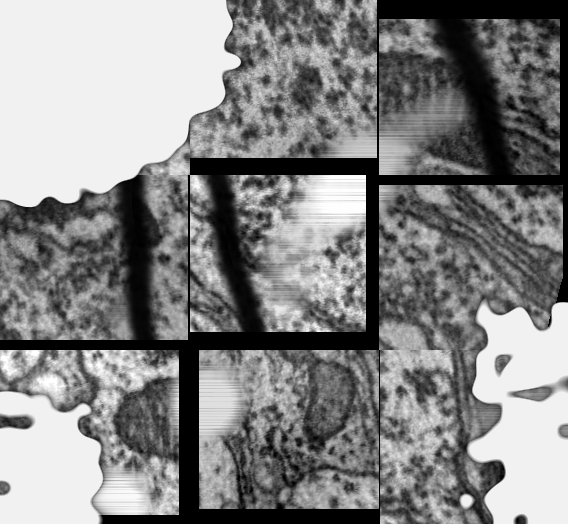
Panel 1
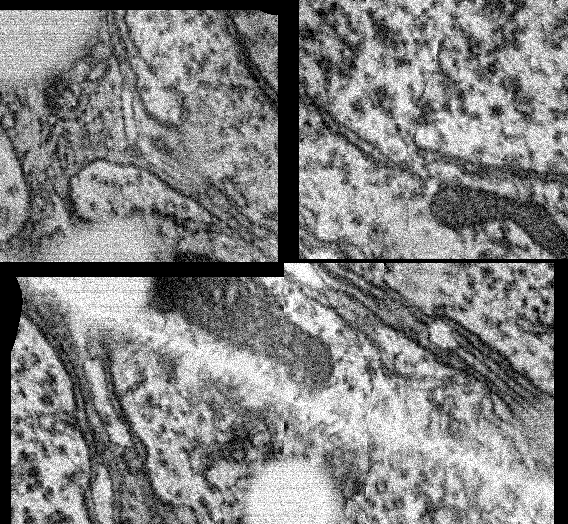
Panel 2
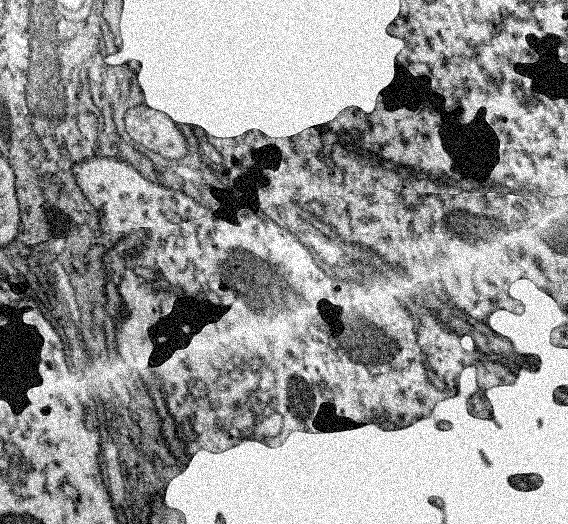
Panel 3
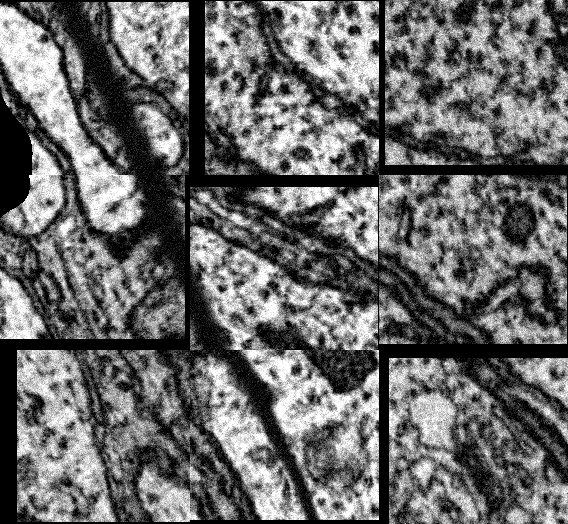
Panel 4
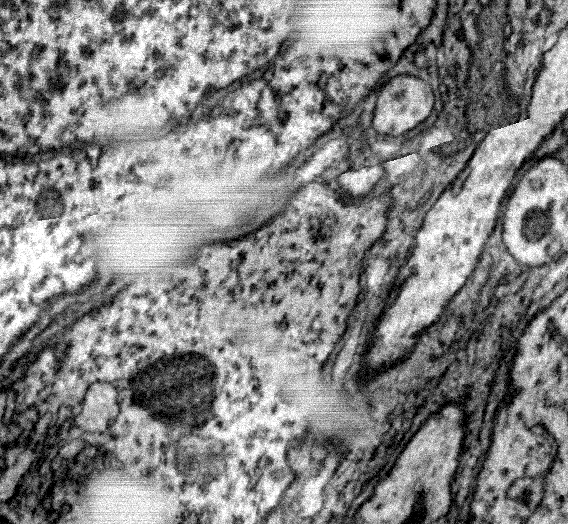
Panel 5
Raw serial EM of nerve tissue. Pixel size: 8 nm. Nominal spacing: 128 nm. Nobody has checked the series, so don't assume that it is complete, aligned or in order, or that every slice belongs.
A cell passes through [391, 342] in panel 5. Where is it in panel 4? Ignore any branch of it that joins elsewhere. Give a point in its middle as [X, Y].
[24, 47]

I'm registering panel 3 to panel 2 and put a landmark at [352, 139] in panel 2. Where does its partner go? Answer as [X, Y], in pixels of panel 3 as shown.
[319, 139]

